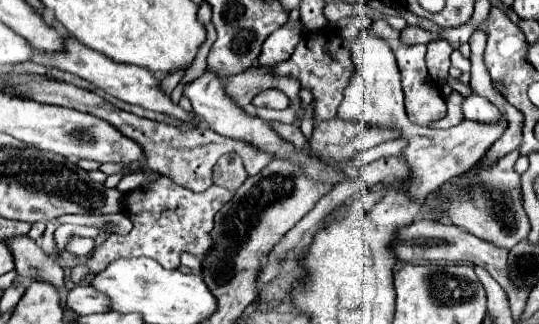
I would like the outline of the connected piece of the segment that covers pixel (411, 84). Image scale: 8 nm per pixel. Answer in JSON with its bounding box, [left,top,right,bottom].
[371,21,447,127]

